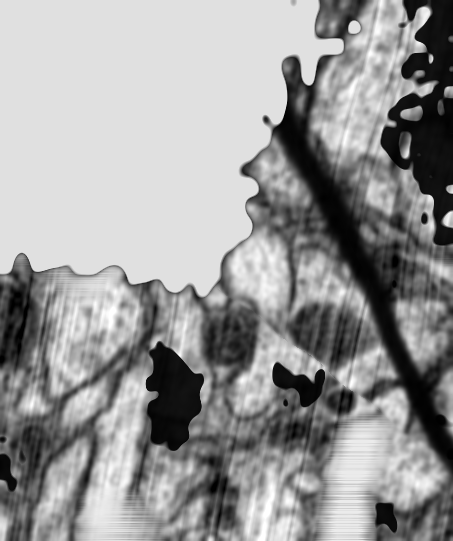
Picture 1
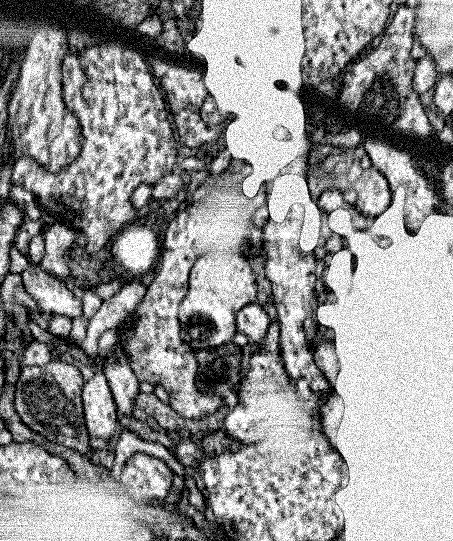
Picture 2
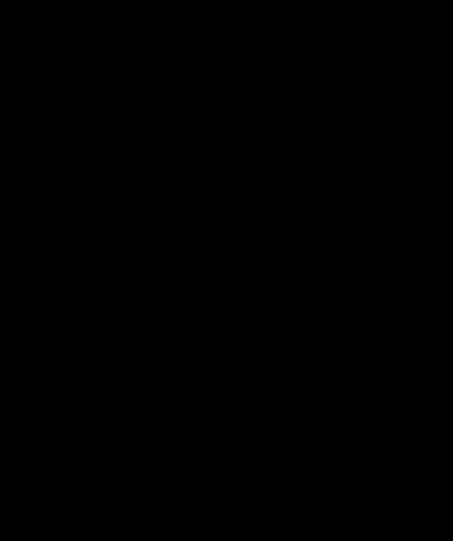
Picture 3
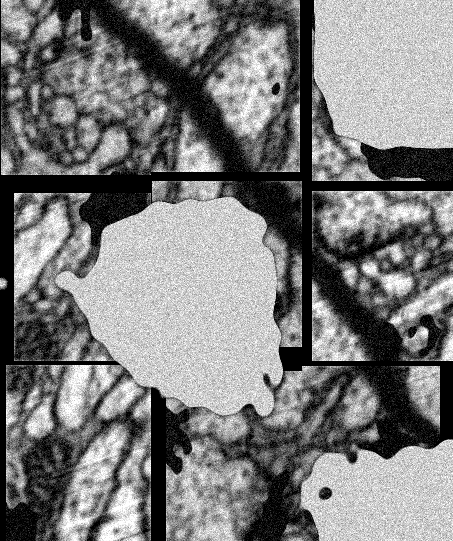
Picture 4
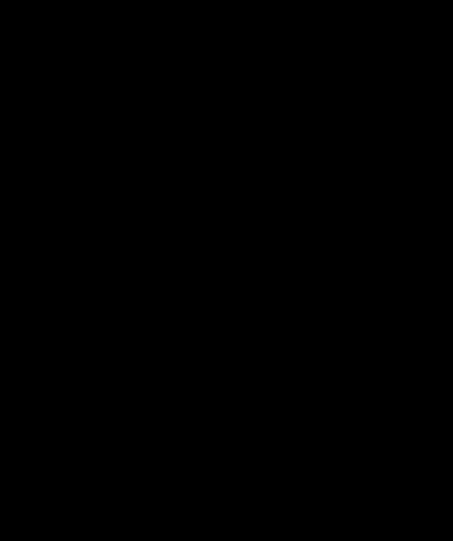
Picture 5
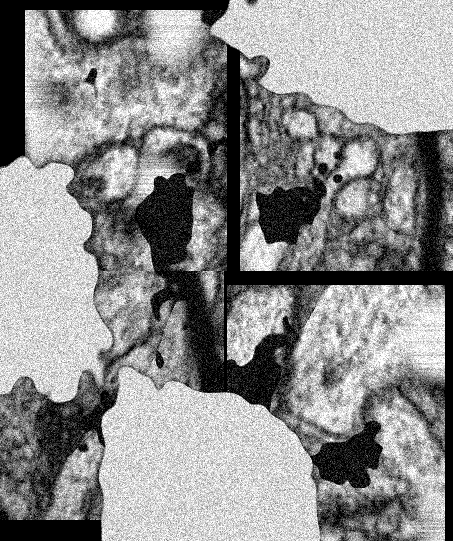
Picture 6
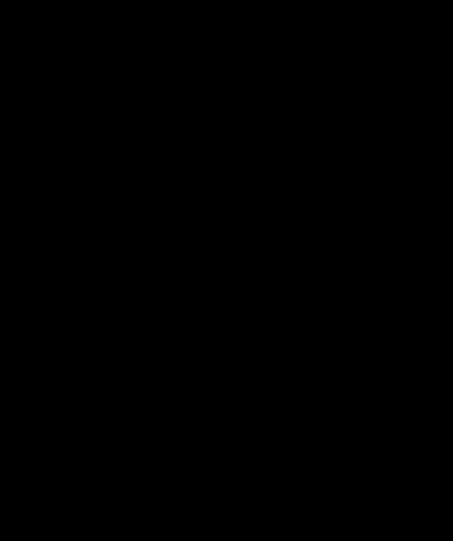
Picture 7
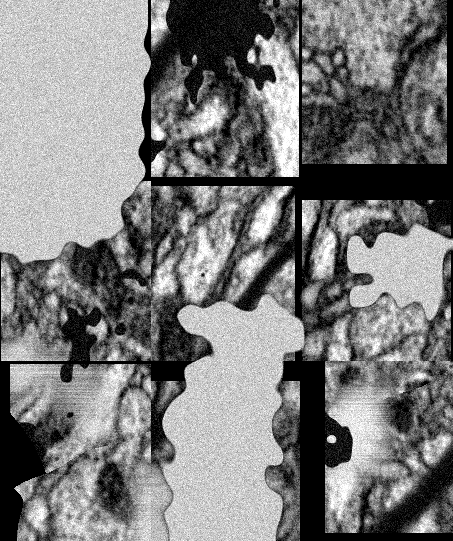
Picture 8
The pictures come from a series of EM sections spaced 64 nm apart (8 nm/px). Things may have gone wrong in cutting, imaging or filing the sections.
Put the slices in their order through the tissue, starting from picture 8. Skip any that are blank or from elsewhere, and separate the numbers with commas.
8, 2, 4, 6, 1

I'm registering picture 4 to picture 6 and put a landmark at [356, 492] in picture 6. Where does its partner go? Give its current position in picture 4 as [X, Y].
[376, 218]

